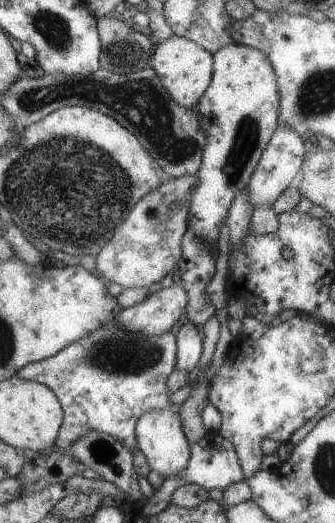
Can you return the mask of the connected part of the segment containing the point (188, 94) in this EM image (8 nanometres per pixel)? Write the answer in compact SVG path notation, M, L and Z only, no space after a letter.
M172 35L154 44L148 64L156 73L171 99L184 108L194 108L211 79L212 55L191 40Z

